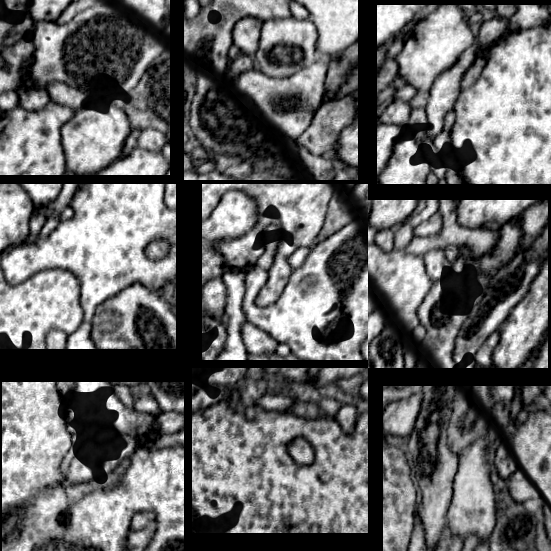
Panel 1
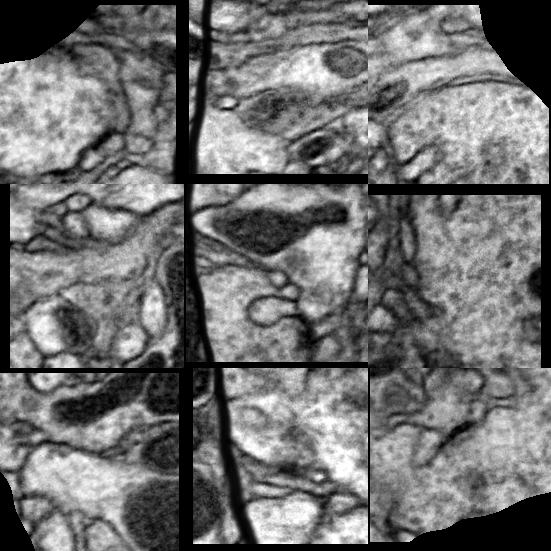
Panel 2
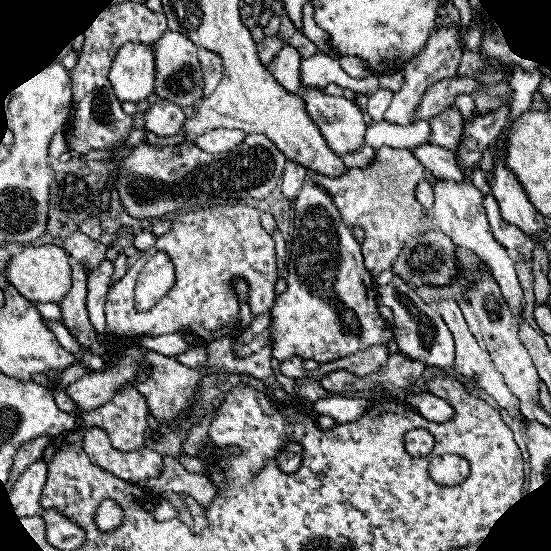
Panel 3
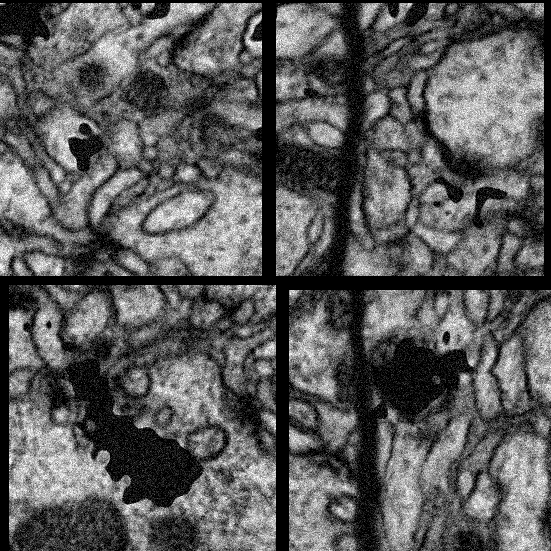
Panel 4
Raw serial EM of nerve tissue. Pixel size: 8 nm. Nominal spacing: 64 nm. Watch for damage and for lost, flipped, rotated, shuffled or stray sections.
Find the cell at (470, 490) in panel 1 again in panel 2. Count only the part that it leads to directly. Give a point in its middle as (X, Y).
(419, 36)

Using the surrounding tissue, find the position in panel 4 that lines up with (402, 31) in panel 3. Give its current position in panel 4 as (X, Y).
(498, 147)

